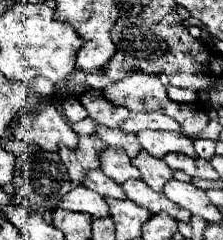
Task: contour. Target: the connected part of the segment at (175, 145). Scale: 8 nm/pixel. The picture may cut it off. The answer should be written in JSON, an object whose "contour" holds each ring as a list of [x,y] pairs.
{"contour":[[[142,130],[136,134],[142,148],[154,156],[154,158],[164,158],[168,152],[184,152],[186,156],[198,158],[194,152],[194,144],[188,136],[182,132]]]}

